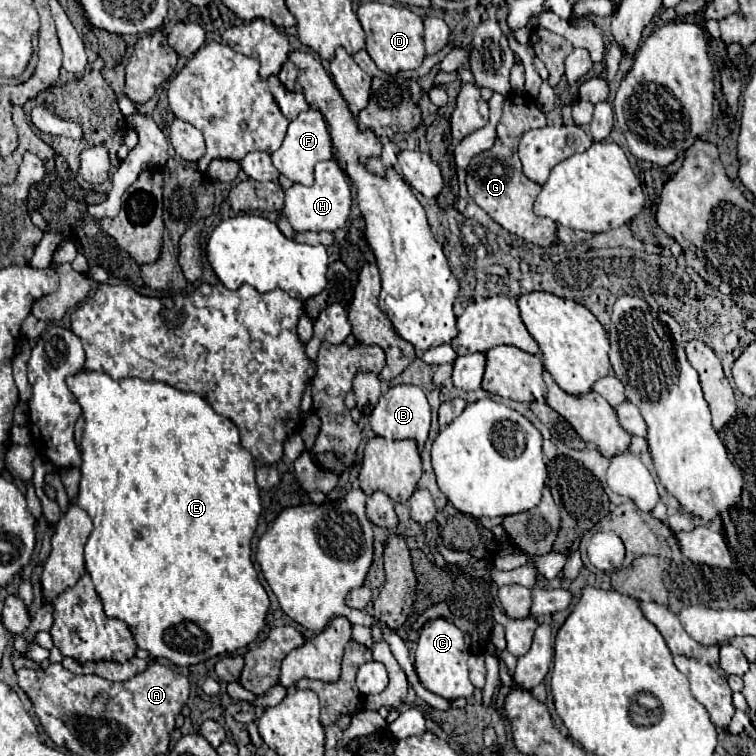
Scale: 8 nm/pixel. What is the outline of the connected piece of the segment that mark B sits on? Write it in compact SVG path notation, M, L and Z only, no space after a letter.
M399 384L399 386L389 388L371 412L371 428L377 436L389 438L389 440L407 440L407 438L411 438L411 440L417 442L419 452L423 450L423 444L427 440L429 424L431 424L429 402L427 402L421 388L409 386L409 384Z

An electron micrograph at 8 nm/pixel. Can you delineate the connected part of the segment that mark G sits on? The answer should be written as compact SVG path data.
M513 94L505 98L503 104L503 114L501 120L497 124L497 140L495 144L477 154L475 158L471 158L469 166L467 166L467 190L469 196L497 222L501 224L505 230L509 230L511 234L517 234L519 238L523 238L529 244L535 246L553 246L557 244L557 224L549 218L541 218L533 212L533 202L541 190L539 184L535 184L533 180L529 180L523 170L521 170L521 162L517 156L517 144L521 140L521 136L531 130L531 128L541 128L545 126L545 114L539 110L537 100L527 94Z

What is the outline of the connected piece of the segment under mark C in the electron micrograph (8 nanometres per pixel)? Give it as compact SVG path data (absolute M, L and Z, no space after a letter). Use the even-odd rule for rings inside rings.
M435 618L429 620L417 640L417 650L415 650L415 672L419 676L419 682L433 694L445 698L445 700L455 700L455 698L469 698L475 690L475 686L469 680L469 670L467 670L467 650L463 642L463 632L449 620L445 618Z

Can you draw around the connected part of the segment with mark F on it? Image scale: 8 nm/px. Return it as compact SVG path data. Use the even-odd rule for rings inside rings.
M309 108L309 110L301 112L301 114L289 124L289 130L287 130L287 136L285 136L281 148L271 154L273 166L275 166L283 176L287 176L291 182L305 184L305 186L311 186L311 184L313 184L313 166L315 166L317 162L329 160L329 158L333 158L331 136L329 136L329 130L327 130L327 124L325 124L321 112L315 110L315 108Z

